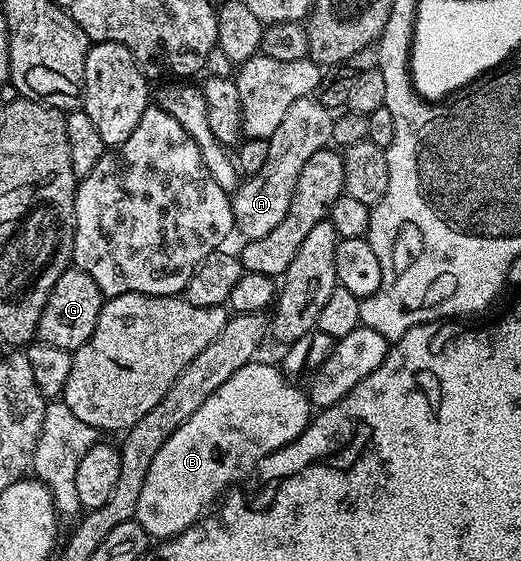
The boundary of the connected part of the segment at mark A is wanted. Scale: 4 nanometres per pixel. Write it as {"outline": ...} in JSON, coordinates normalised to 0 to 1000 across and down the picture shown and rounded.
{"outline":[[[603,171],[568,178],[560,193],[553,193],[553,207],[537,219],[537,228],[514,248],[514,285],[507,285],[507,299],[499,307],[478,312],[447,340],[449,408],[466,426],[478,428],[514,421],[537,392],[545,392],[553,378],[553,364],[560,364],[560,342],[568,342],[568,321],[576,321],[576,307],[591,283],[607,271],[628,266],[635,258],[637,221],[643,205],[626,196]]]}

